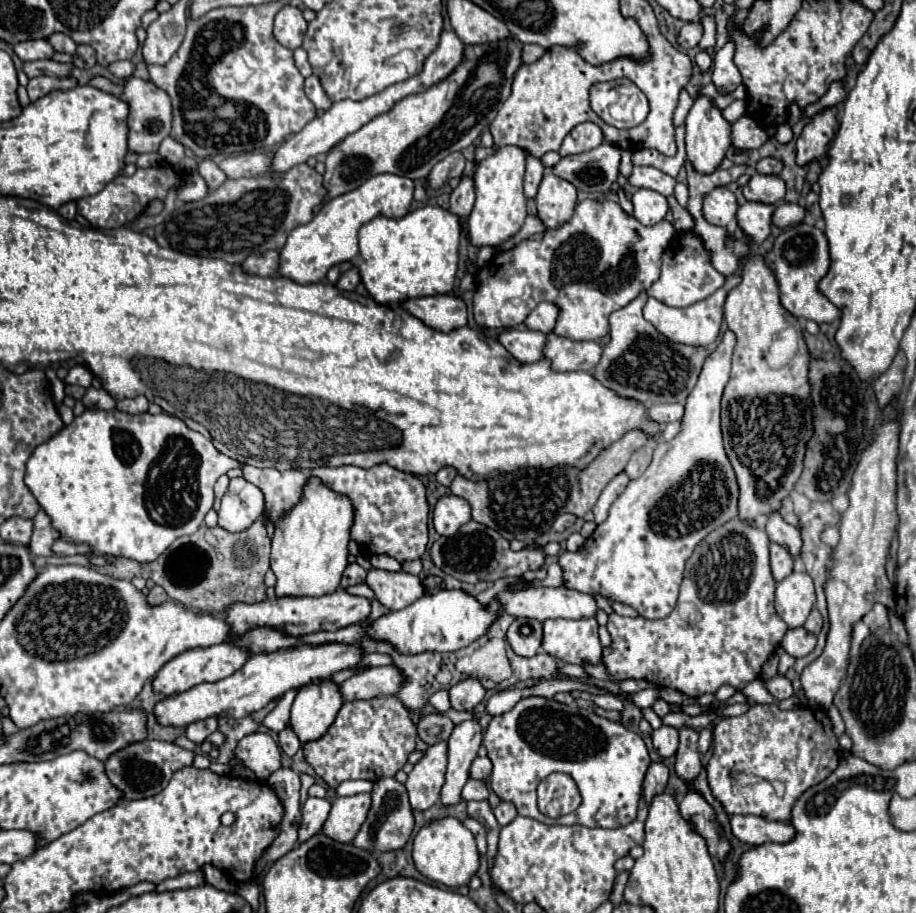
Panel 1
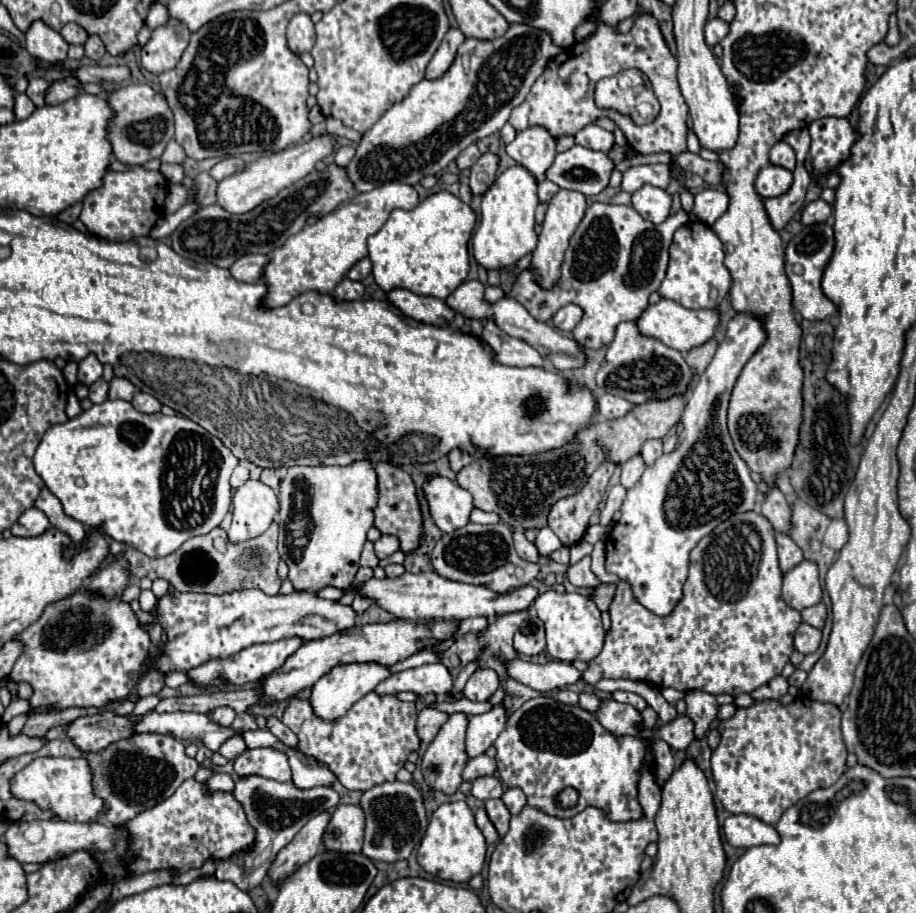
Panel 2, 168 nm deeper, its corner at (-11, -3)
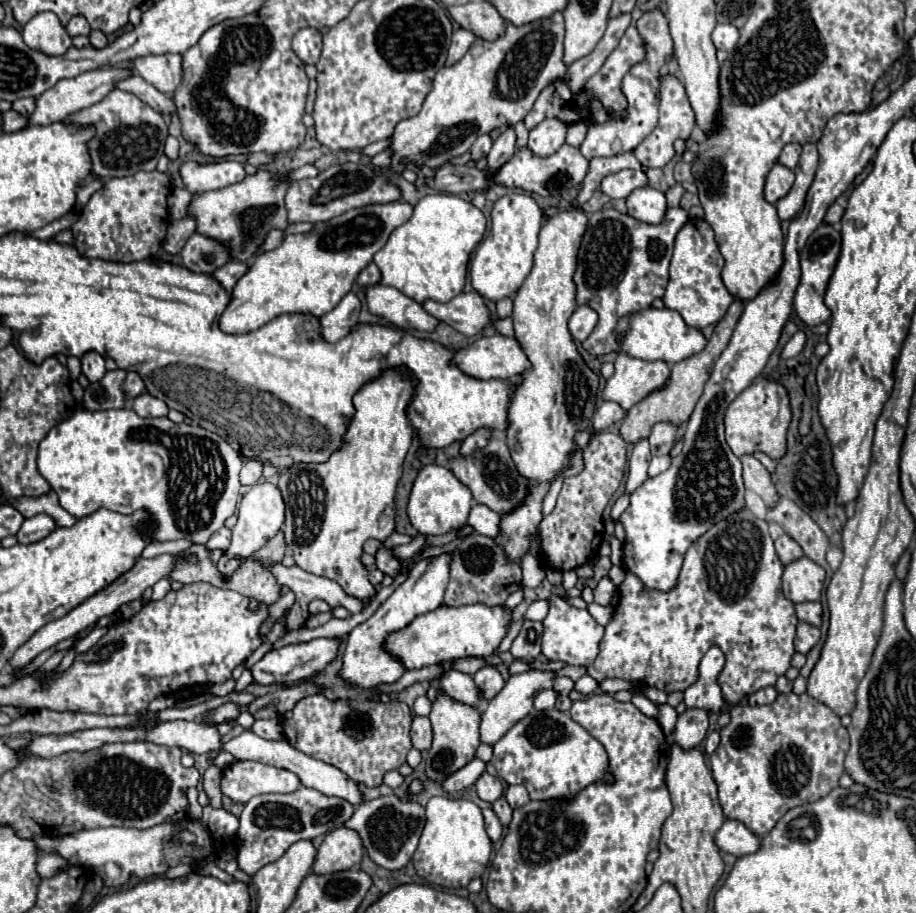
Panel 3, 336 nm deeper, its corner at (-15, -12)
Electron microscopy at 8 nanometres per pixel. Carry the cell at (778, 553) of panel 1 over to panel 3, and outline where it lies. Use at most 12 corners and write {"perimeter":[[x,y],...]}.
{"perimeter":[[780,535],[774,541],[784,565],[804,555],[792,537]]}

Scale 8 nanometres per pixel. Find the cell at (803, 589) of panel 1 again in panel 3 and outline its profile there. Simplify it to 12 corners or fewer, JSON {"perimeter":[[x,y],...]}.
{"perimeter":[[806,555],[788,563],[784,597],[818,601],[824,569]]}

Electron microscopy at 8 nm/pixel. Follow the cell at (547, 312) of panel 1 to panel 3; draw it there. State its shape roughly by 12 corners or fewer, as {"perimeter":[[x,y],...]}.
{"perimeter":[[582,305],[570,317],[572,337],[582,341],[594,331],[598,313]]}

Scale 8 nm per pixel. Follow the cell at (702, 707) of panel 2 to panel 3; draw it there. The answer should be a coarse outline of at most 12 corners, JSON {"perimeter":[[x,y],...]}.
{"perimeter":[[710,647],[698,679],[684,691],[688,707],[720,711],[724,653]]}

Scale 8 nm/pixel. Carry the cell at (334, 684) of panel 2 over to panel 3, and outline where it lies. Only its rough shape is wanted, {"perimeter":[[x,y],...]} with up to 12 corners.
{"perimeter":[[450,553],[420,559],[348,635],[340,675],[374,691],[406,669],[384,641],[444,603]]}

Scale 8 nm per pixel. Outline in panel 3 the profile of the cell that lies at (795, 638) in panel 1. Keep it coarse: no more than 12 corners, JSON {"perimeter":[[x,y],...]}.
{"perimeter":[[800,621],[794,649],[808,653],[820,639],[820,629]]}

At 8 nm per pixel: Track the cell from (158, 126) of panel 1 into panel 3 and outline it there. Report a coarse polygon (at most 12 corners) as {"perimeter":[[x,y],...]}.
{"perimeter":[[112,89],[64,125],[96,127],[92,177],[154,171],[168,125]]}

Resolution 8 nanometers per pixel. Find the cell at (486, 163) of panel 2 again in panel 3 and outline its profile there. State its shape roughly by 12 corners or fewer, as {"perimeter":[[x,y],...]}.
{"perimeter":[[514,127],[494,141],[488,173],[502,167],[516,149]]}

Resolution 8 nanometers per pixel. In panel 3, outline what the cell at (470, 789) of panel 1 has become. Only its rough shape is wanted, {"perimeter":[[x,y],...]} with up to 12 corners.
{"perimeter":[[482,773],[476,781],[480,799],[494,803],[504,785],[498,777]]}

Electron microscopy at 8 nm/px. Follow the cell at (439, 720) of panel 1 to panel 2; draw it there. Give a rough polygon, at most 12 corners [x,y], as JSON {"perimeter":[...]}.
{"perimeter":[[424,708],[418,714],[418,736],[432,742],[440,726],[448,720],[446,712]]}

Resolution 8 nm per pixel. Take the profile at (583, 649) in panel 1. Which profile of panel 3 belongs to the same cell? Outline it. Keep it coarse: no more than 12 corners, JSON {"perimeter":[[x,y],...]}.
{"perimeter":[[550,599],[542,655],[592,665],[604,627],[586,609]]}

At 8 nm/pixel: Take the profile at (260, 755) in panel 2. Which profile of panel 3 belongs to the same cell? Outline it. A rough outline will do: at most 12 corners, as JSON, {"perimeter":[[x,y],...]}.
{"perimeter":[[234,761],[220,789],[232,803],[292,793],[300,779],[258,761]]}

